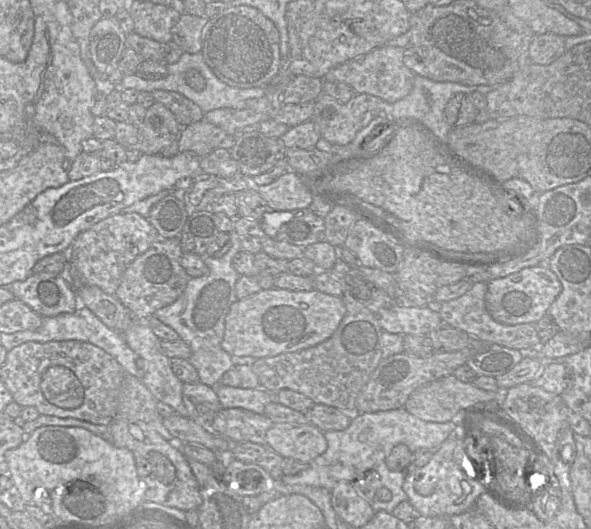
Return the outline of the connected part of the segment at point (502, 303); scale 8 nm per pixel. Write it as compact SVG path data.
M547 264L527 267L487 283L485 305L490 315L506 325L535 324L545 315L563 290L562 283Z

